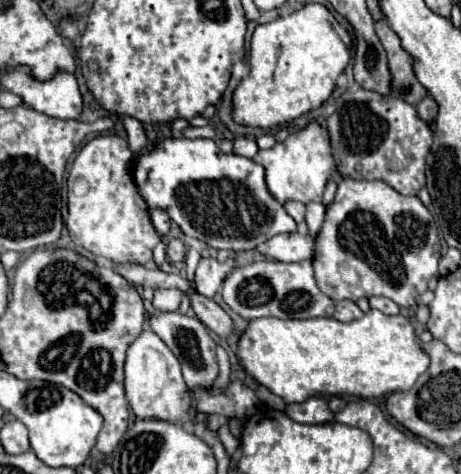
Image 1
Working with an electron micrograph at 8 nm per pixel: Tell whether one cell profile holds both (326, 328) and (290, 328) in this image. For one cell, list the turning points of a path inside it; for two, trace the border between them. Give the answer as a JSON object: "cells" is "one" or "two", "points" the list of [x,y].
{"cells":"one","points":[[309,327]]}

